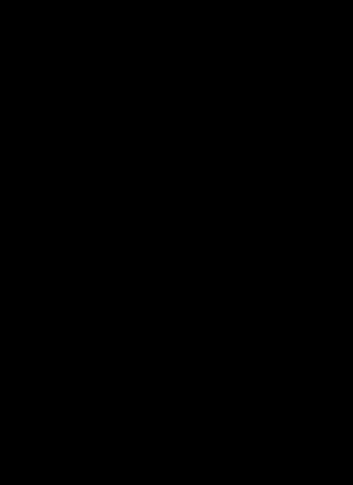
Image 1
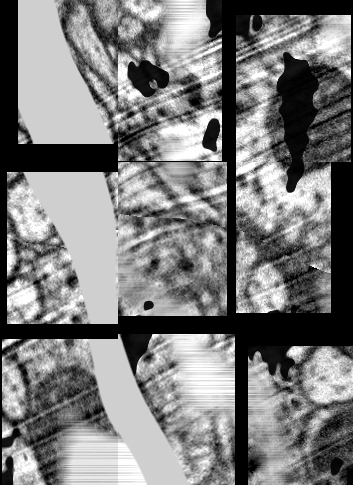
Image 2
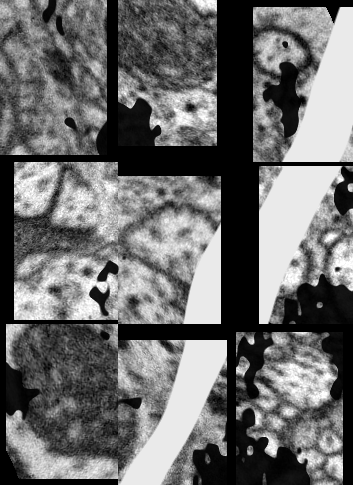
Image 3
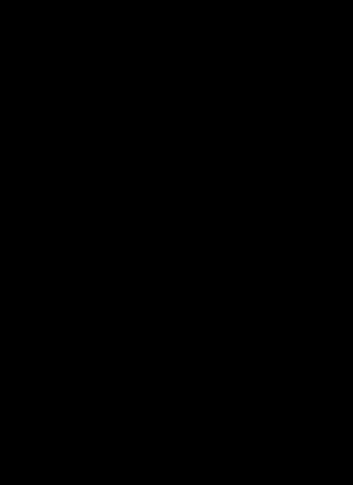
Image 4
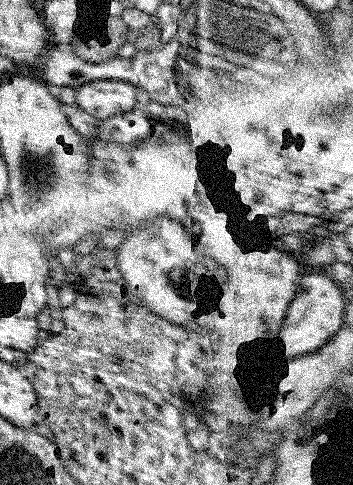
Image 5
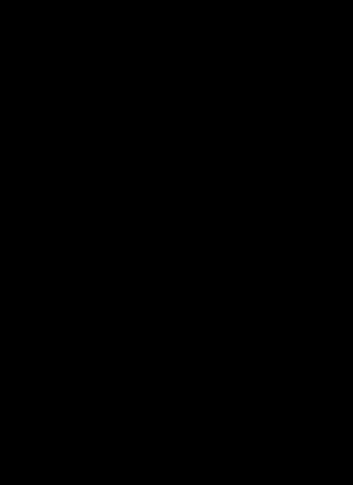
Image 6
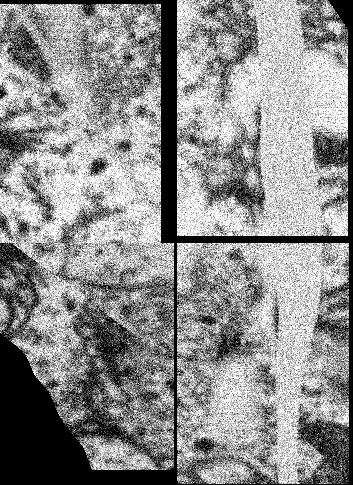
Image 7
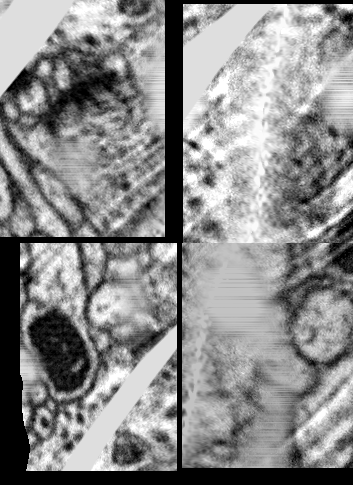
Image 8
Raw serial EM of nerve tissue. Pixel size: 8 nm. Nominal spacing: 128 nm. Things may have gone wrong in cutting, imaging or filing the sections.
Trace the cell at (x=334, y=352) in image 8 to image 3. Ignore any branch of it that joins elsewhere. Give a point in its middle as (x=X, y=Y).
(x=26, y=190)

